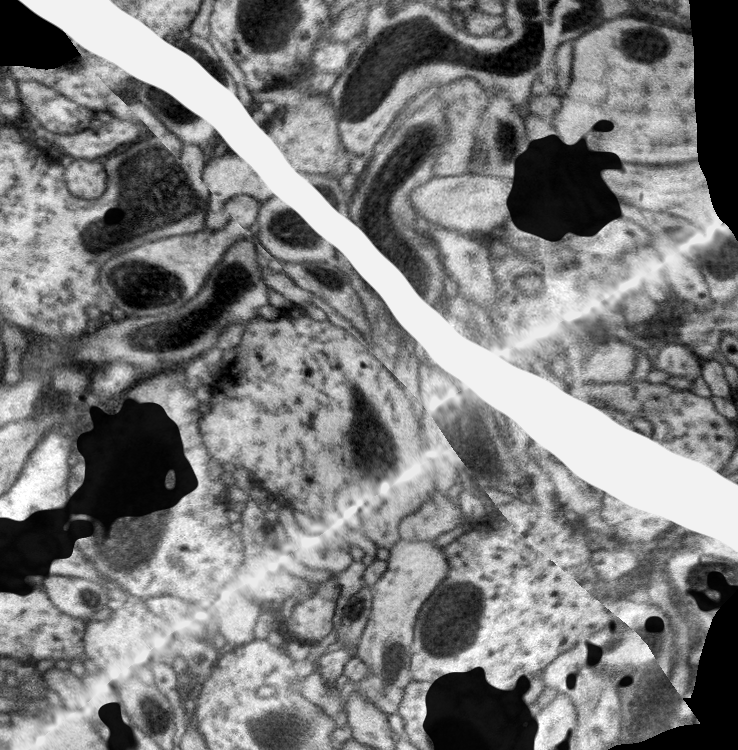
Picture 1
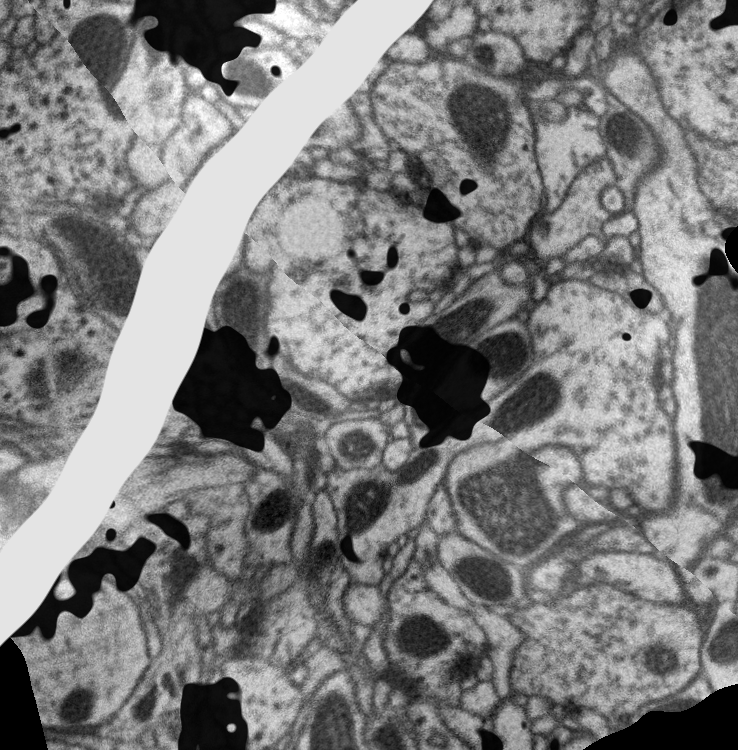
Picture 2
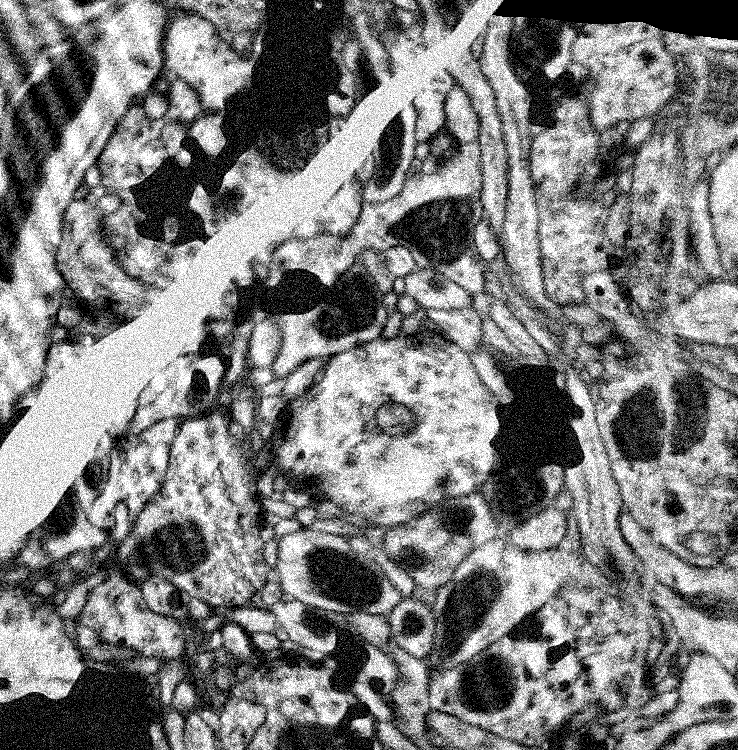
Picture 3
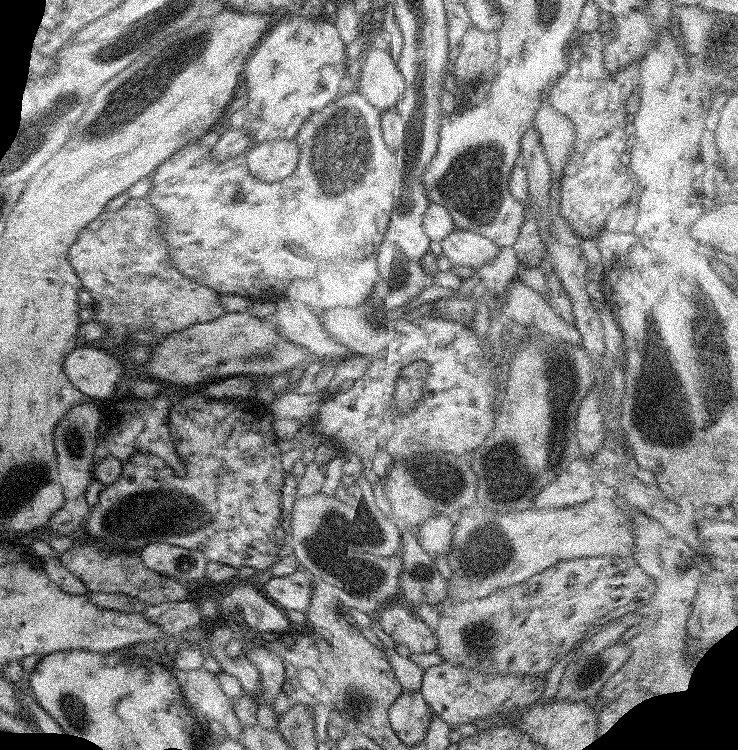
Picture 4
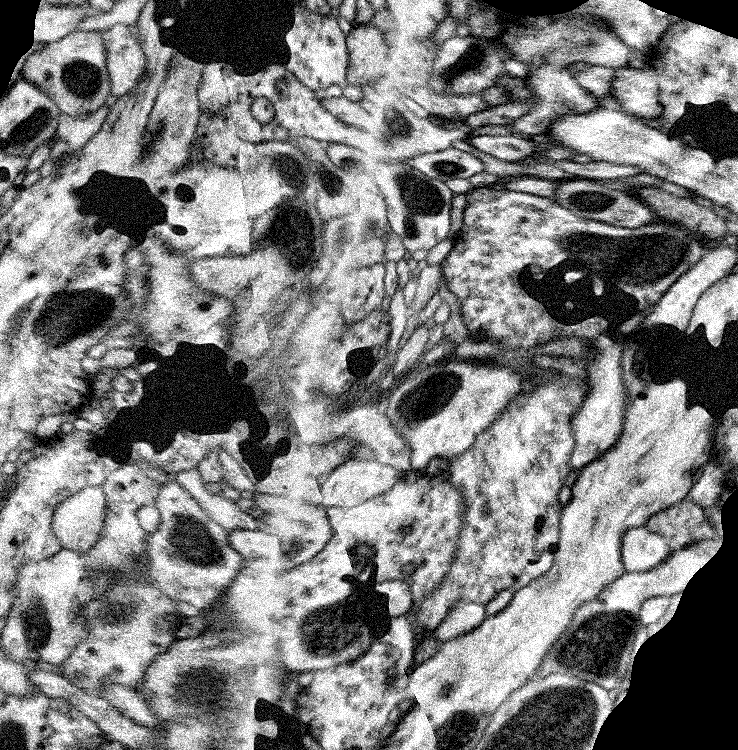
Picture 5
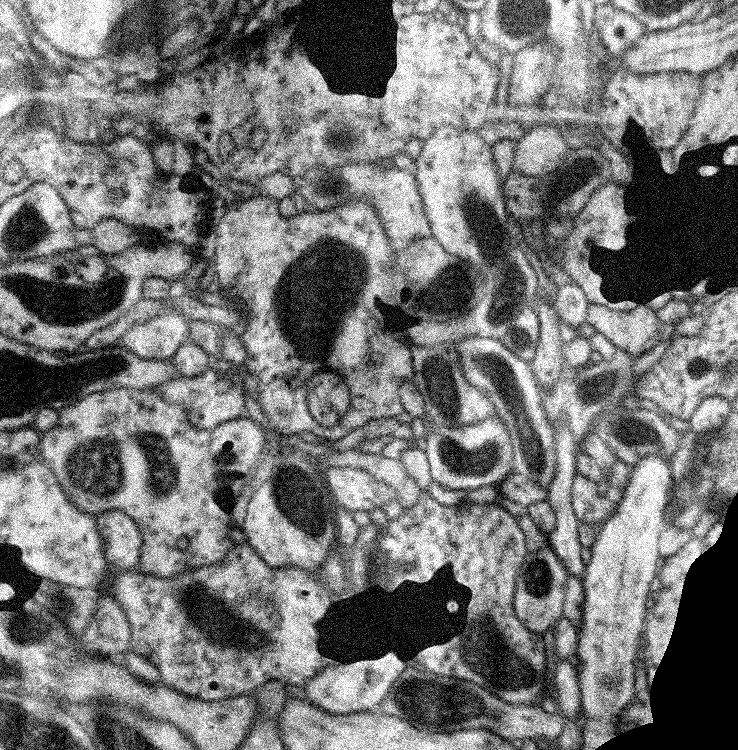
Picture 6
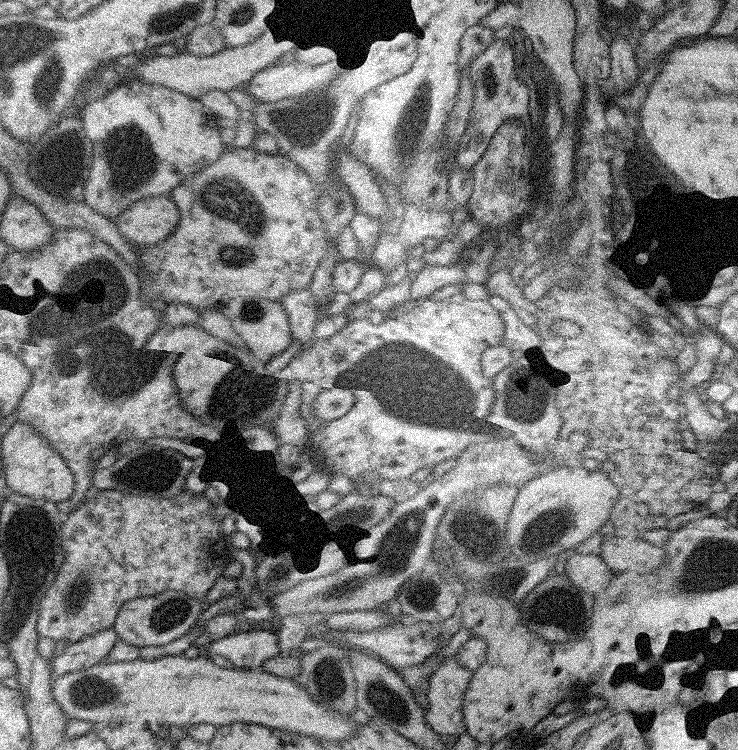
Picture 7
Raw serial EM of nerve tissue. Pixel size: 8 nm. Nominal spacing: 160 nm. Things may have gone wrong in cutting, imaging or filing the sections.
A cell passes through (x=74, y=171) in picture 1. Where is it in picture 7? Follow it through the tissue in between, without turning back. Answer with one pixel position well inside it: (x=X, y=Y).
(x=145, y=224)

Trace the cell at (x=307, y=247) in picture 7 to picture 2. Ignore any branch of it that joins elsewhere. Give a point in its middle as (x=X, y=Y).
(x=594, y=365)

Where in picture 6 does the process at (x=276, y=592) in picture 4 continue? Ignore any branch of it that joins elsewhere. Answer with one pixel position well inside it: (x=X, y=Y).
(x=488, y=363)

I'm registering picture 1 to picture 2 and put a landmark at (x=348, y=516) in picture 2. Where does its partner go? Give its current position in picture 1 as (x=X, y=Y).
(x=329, y=136)

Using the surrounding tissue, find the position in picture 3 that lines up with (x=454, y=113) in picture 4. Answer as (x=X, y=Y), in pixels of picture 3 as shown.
(x=422, y=173)

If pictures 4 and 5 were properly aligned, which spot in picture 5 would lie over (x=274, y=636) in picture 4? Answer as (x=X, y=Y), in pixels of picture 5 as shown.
(x=501, y=128)

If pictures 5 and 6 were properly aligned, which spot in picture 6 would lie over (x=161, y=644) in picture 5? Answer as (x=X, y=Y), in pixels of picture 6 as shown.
(x=40, y=344)

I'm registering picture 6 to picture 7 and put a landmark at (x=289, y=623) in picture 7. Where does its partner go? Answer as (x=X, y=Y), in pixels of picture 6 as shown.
(x=556, y=458)

